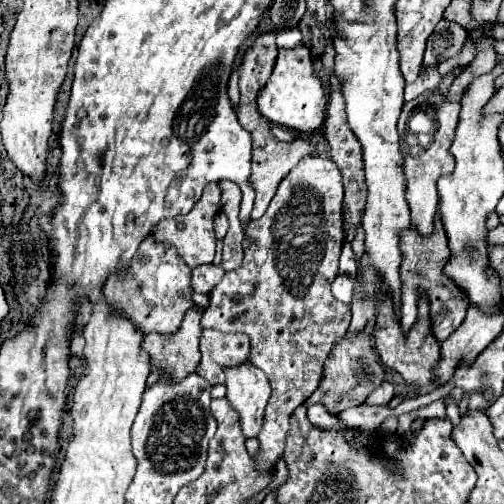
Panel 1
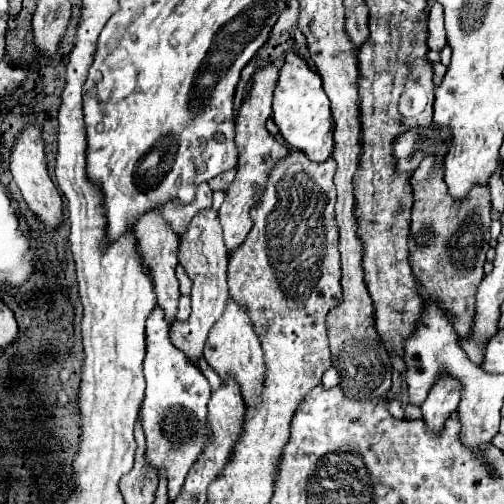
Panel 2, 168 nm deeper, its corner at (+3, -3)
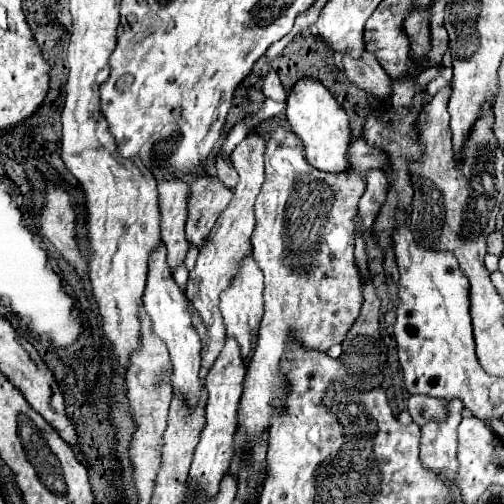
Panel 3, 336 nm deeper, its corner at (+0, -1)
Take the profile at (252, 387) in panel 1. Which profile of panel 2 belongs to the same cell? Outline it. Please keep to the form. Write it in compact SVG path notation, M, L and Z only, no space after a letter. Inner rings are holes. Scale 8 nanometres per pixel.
M228 301L224 315L220 321L210 329L208 341L204 345L204 359L206 363L220 375L222 381L236 379L240 385L242 397L246 401L246 407L260 407L260 395L264 391L264 359L260 341L252 329L252 323L248 315L232 301Z

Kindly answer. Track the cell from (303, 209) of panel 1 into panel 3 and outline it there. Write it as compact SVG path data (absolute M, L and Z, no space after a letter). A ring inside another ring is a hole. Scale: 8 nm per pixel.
M277 127L271 137L265 143L265 183L255 203L255 231L251 235L253 245L253 257L259 263L261 271L265 273L265 315L259 327L259 355L253 357L245 385L243 395L239 403L239 427L235 433L235 455L229 467L229 473L239 473L239 463L243 455L243 443L245 439L255 439L259 433L269 429L269 417L271 407L269 401L275 395L283 395L285 387L281 385L283 377L279 371L283 349L287 347L287 341L291 337L299 339L307 349L323 349L327 351L331 345L343 343L343 337L349 333L351 325L355 323L361 305L363 305L363 285L359 279L359 269L355 265L355 215L357 215L357 203L365 191L365 173L369 169L383 169L387 167L387 157L379 153L379 149L371 149L367 141L363 141L363 135L357 137L351 143L349 151L349 163L351 169L347 173L331 175L323 173L315 167L311 167L305 159L305 149L299 137L285 129Z

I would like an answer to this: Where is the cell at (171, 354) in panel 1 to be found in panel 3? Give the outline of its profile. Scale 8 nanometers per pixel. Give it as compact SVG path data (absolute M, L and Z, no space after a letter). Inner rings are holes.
M201 173L191 183L191 199L189 199L189 219L187 219L187 241L195 243L197 247L203 247L205 237L215 225L215 219L221 215L221 211L229 205L233 193L229 187L225 187L221 181L207 181L207 173Z

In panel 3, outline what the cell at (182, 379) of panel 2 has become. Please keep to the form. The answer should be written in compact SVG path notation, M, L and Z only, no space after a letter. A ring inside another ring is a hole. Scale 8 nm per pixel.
M159 243L159 249L151 255L149 261L149 277L147 277L147 289L143 293L143 307L151 317L153 331L155 335L167 345L171 363L173 363L173 373L171 373L171 385L173 391L185 397L189 403L195 403L199 399L201 391L201 381L199 381L199 353L201 353L201 339L197 335L197 329L191 321L191 313L187 309L187 297L183 289L175 283L173 273L165 261L167 251L163 249L163 243Z

